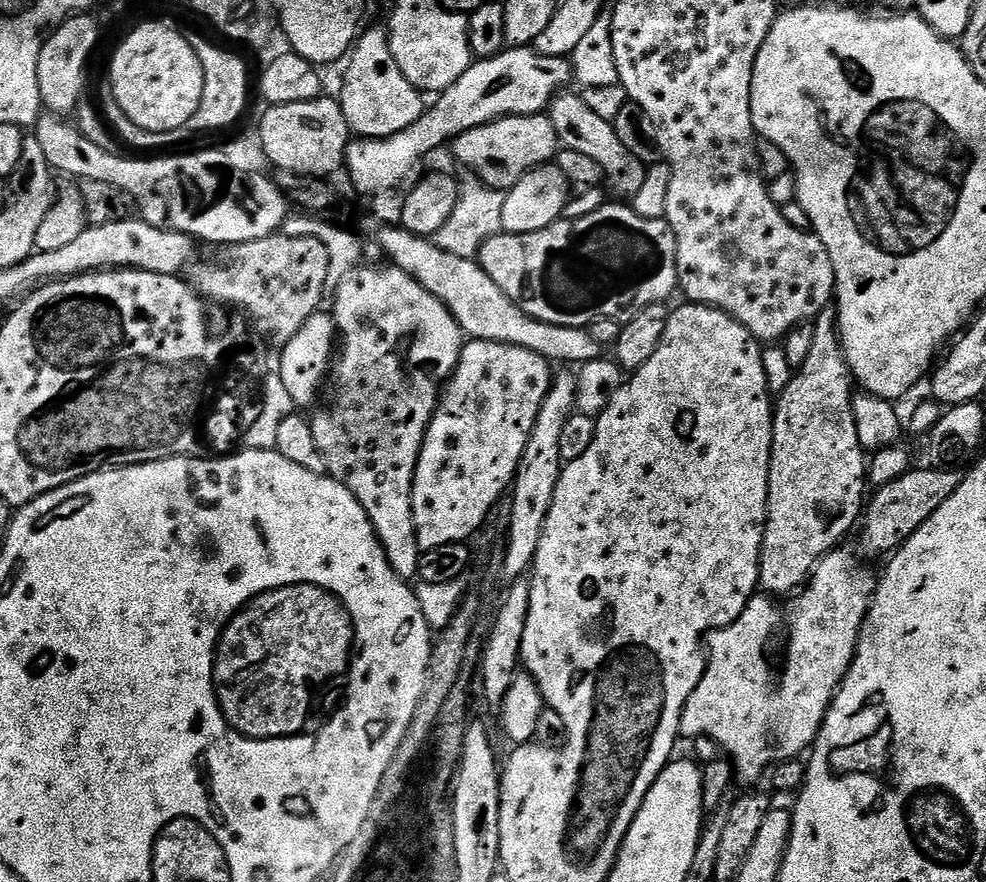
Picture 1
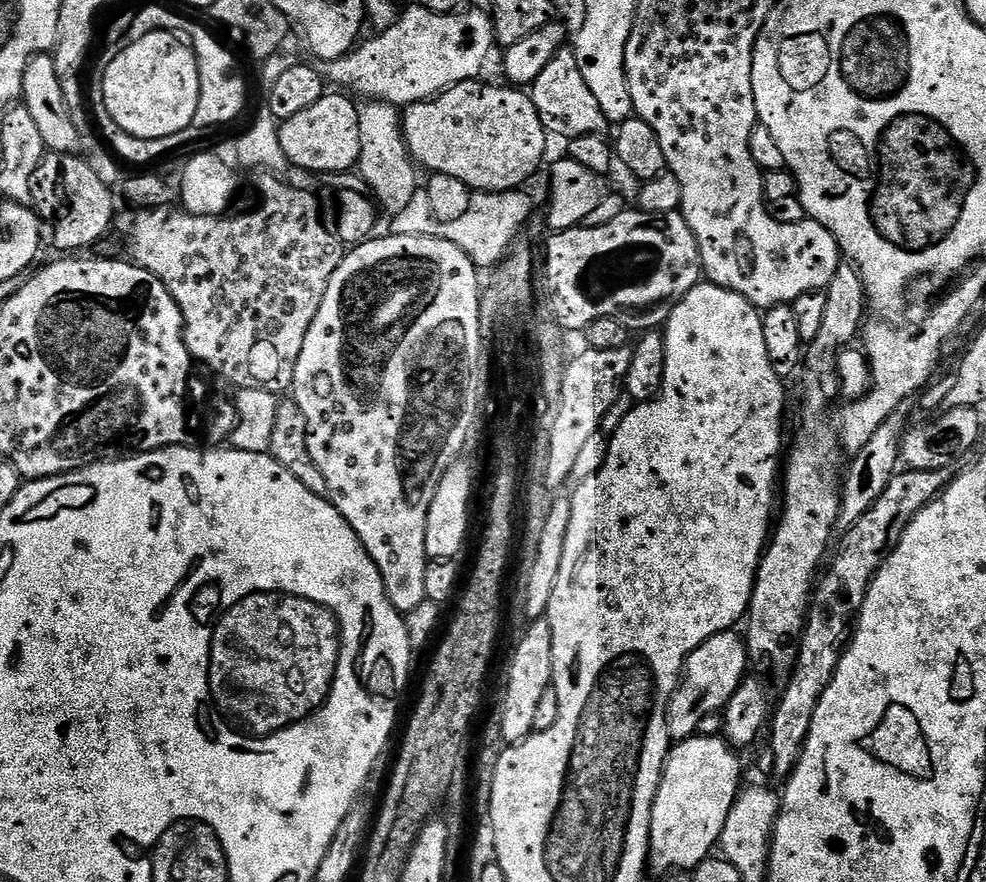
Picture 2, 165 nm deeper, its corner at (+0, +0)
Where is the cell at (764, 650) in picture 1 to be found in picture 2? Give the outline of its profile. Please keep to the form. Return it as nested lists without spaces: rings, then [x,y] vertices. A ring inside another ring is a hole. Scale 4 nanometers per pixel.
[[[729,630],[706,638],[706,642],[697,646],[684,661],[680,685],[668,703],[668,735],[673,741],[679,742],[697,735],[698,722],[711,712],[724,709],[734,690],[738,690],[750,668],[745,637],[738,633]]]

